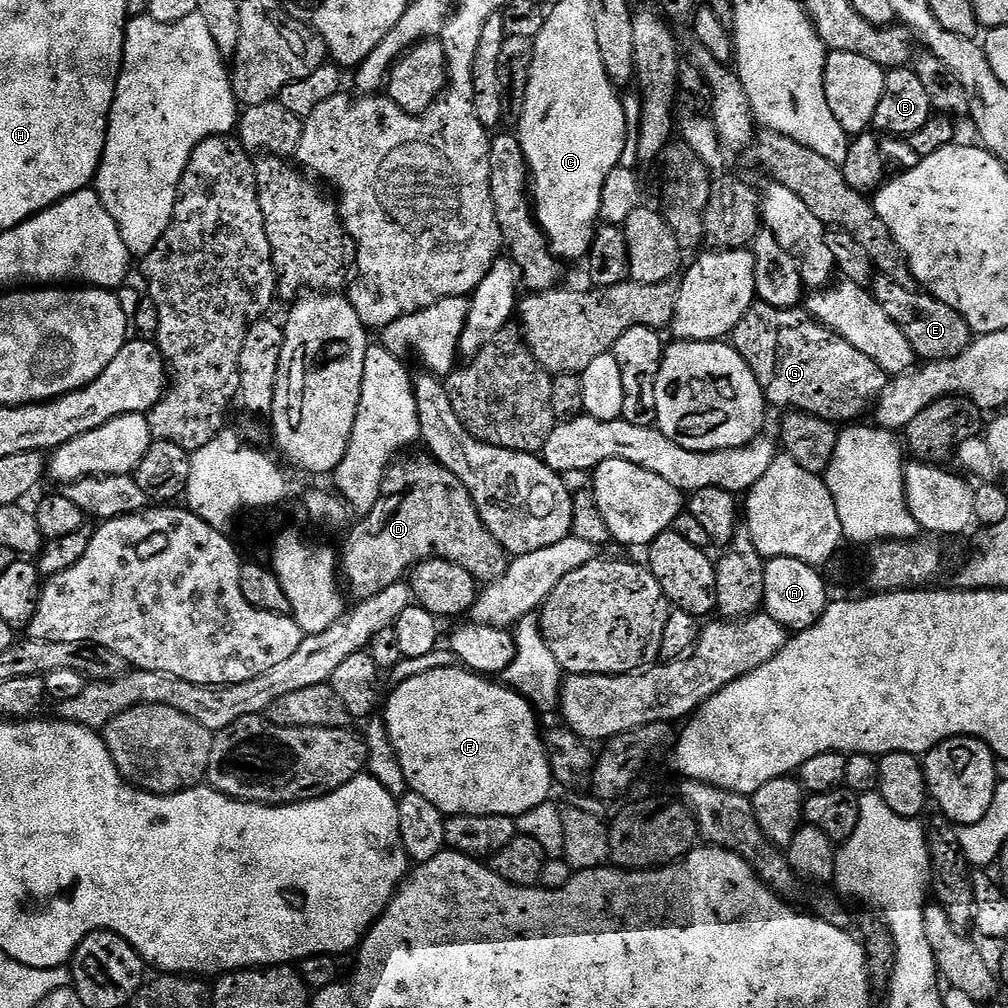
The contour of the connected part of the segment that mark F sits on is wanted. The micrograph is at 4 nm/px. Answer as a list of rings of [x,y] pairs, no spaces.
[[[463,666],[435,668],[426,674],[418,674],[406,682],[397,684],[391,690],[393,692],[389,696],[387,693],[386,703],[383,705],[383,708],[385,708],[382,723],[388,729],[388,737],[396,751],[398,762],[402,766],[405,785],[411,791],[422,794],[422,798],[427,798],[428,801],[434,802],[434,806],[438,806],[438,810],[443,812],[445,817],[478,814],[479,816],[511,816],[517,818],[550,800],[552,788],[554,789],[554,781],[550,770],[550,762],[548,761],[548,752],[544,748],[542,728],[536,725],[536,719],[538,719],[536,709],[522,694],[518,694],[503,683],[493,682],[491,679],[470,672]]]

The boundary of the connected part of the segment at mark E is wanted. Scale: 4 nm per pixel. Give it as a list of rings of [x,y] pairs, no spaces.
[[[880,278],[875,281],[874,295],[882,310],[886,310],[886,314],[890,314],[894,322],[898,322],[902,334],[910,338],[910,344],[914,346],[917,357],[925,361],[953,360],[955,356],[963,356],[974,339],[974,333],[962,318],[962,314],[950,310],[950,306],[938,302],[923,290],[903,288]]]

